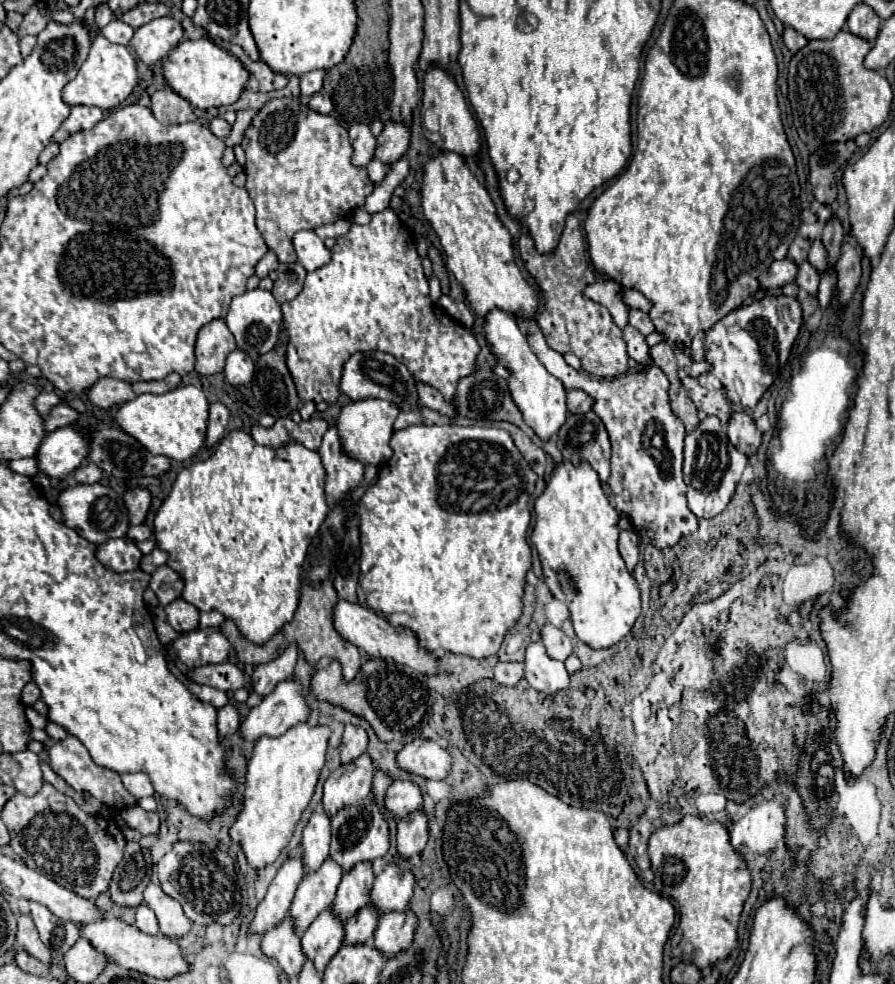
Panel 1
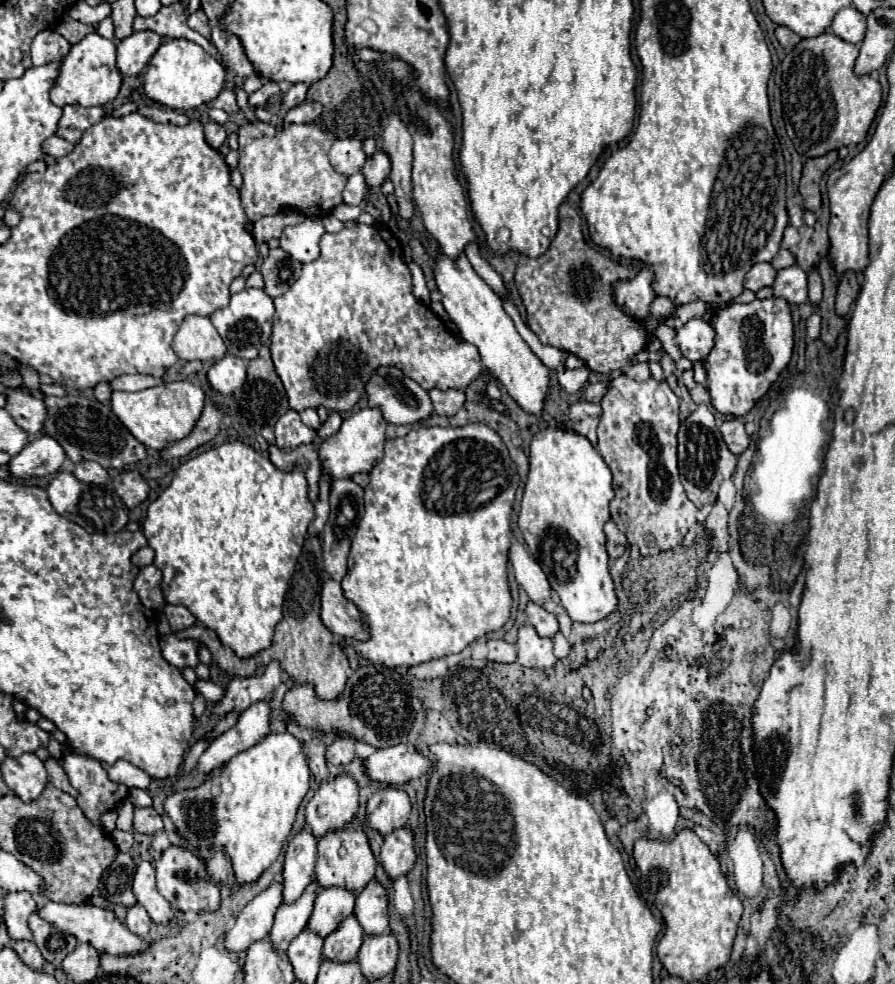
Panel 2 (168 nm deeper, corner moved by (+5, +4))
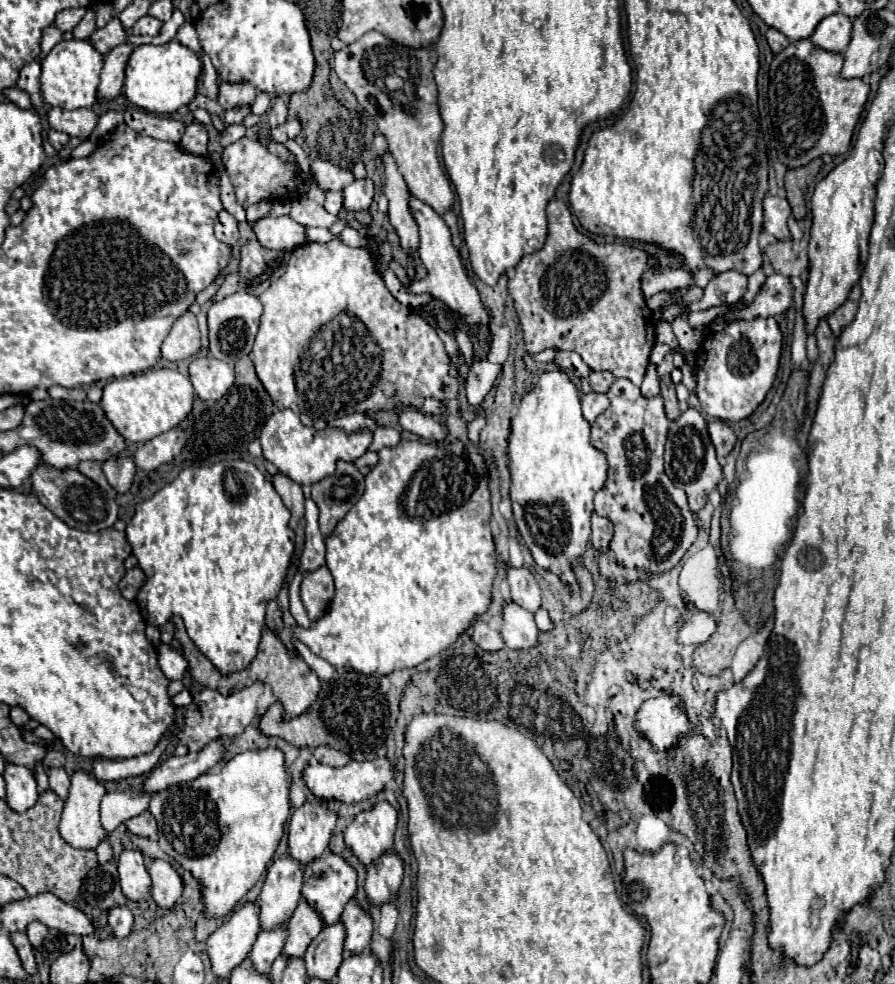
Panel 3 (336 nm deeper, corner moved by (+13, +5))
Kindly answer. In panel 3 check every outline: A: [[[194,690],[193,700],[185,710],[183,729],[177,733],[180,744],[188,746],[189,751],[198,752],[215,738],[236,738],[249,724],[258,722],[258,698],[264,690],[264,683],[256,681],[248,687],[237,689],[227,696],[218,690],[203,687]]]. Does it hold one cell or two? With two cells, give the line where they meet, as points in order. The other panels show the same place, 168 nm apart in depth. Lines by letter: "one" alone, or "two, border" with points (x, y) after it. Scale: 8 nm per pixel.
A: one

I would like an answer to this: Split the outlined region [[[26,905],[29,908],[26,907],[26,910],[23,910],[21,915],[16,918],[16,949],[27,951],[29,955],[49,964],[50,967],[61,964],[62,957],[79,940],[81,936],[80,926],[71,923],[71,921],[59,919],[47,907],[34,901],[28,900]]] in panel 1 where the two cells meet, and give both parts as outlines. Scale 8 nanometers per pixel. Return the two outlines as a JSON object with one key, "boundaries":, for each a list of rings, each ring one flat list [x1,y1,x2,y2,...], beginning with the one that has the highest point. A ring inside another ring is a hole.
{"boundaries":[[[28,900,26,910,31,916,40,939,51,950,55,964,62,963,62,957,75,945,81,936,80,926,53,915,47,907]],[[23,910,20,914,16,918,16,949,27,951,35,959,53,967,55,962,51,950,41,941,31,916,28,915,27,910]]]}

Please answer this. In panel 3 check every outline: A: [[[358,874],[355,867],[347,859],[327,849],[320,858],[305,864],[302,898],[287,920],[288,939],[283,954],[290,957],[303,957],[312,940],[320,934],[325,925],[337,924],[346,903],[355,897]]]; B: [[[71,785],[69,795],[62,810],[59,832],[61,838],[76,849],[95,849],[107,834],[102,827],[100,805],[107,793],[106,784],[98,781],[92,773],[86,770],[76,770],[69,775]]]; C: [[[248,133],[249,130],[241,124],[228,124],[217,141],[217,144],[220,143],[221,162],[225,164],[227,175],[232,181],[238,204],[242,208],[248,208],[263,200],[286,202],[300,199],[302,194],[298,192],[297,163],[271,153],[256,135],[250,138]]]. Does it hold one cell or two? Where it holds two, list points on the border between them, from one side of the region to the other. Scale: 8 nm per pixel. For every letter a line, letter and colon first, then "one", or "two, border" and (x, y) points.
A: two, border (302, 898), (319, 913), (325, 924)
B: one
C: two, border (247, 135), (236, 139), (220, 150)

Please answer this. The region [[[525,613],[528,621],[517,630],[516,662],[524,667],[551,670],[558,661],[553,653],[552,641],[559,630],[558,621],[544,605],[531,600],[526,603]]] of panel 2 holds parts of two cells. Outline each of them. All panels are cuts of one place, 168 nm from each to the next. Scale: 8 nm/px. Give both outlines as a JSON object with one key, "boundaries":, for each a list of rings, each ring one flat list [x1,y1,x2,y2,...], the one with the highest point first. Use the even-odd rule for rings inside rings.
{"boundaries":[[[530,600,526,603,525,613,526,617,528,617,527,623,530,623,530,625,536,628,538,635,545,638,552,638,559,630,556,617,551,615,544,605,539,605]],[[530,623,519,627,517,635,518,639,515,641,517,663,539,670,551,670,551,667,555,667,558,658,553,653,552,638,538,635,538,631]]]}

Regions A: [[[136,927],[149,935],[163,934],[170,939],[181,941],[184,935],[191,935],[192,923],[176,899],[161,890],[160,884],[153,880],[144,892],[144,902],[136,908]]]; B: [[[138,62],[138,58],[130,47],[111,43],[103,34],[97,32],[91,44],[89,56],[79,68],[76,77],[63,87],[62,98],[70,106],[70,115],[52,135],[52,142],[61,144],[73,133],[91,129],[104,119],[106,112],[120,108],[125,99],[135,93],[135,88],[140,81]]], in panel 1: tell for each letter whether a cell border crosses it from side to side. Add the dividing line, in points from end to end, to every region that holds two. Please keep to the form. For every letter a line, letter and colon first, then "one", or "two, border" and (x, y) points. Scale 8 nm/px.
A: two, border (143, 902), (156, 917), (160, 933)
B: two, border (70, 107), (74, 104), (84, 104), (98, 106), (106, 111)

